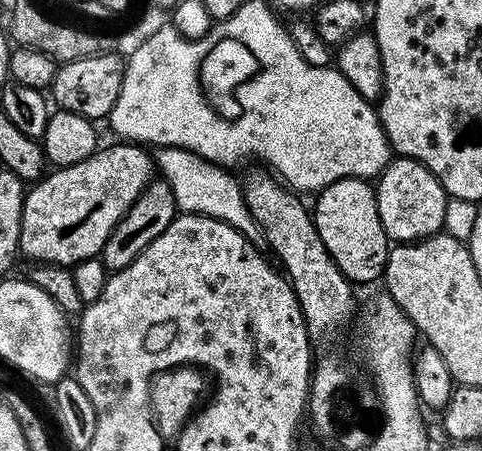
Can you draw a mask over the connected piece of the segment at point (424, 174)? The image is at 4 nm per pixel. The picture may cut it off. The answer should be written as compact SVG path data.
M406 158L392 159L386 170L379 173L374 190L381 226L388 241L414 242L443 232L445 206L449 197L441 182L437 182L434 174L421 162Z

